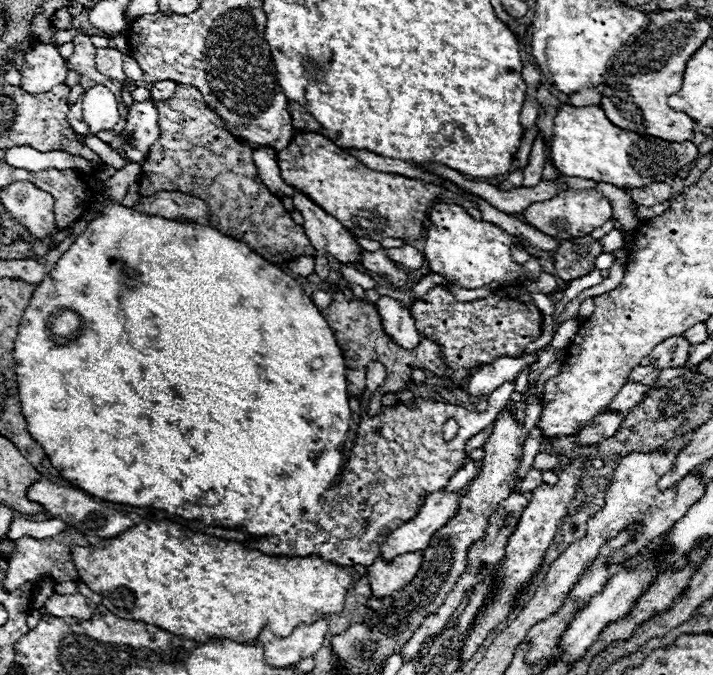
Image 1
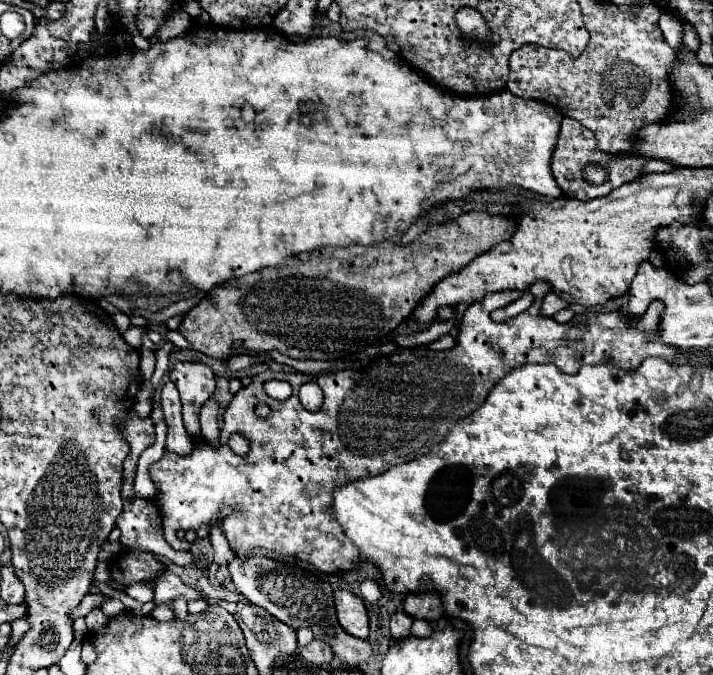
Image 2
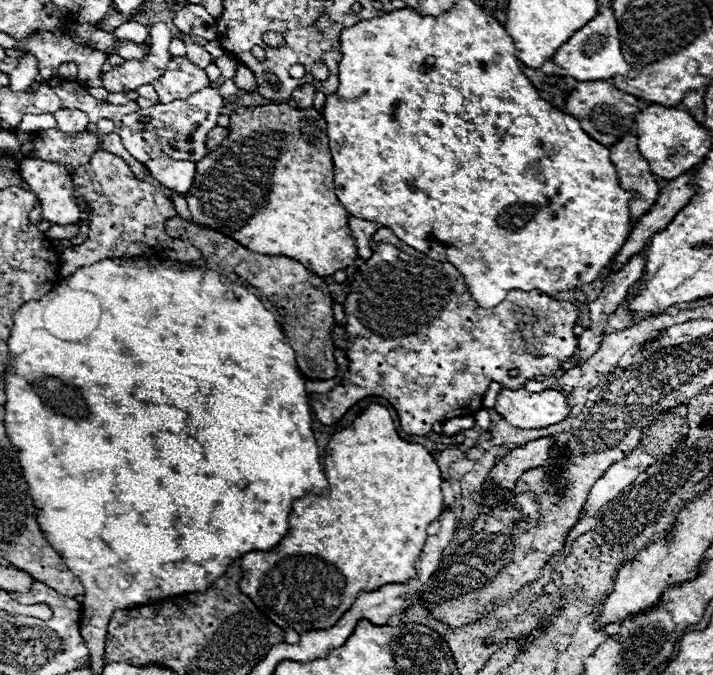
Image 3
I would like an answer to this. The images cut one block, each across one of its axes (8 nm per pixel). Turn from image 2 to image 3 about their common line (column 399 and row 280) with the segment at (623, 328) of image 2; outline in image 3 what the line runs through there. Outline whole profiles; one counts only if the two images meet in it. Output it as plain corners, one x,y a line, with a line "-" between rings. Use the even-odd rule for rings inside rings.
388,228
376,232
372,240
372,256
366,262
360,262
352,292
344,300
344,314
346,332
336,332
336,346
344,348
348,354
348,372
328,394
310,394
310,406
322,424
334,424
366,396
382,396
396,408
400,426
406,434
424,436
432,432
434,422
478,412
482,408
482,394
492,382
518,390
534,376
554,376
562,362
574,356
578,346
574,336
578,308
572,302
554,300
540,290
532,290
508,292
508,298
496,308
480,308
472,300
462,274
452,264
436,262
426,254
420,254
398,240
-
542,319
554,320
556,330
552,336
532,338
532,334
520,334
-
510,370
518,370
518,378
510,378

